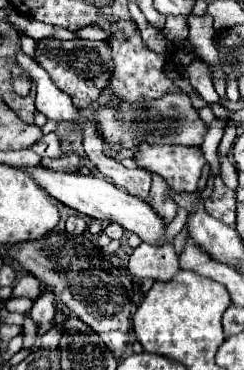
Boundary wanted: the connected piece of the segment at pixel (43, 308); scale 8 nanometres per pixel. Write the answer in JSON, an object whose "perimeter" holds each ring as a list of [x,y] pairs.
{"perimeter":[[[42,293],[42,295],[34,301],[34,305],[32,305],[31,310],[27,313],[36,321],[38,327],[48,327],[48,325],[52,323],[54,311],[56,311],[56,309],[54,309],[54,295],[50,297],[48,293]]]}

